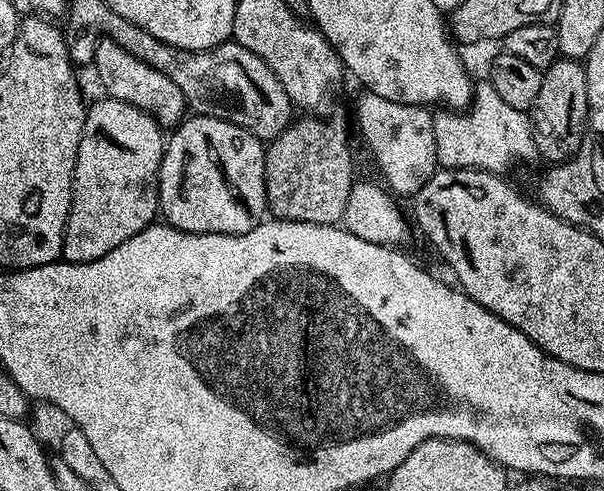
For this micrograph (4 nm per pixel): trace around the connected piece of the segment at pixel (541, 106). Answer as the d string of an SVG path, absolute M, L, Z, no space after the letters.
M560 58L546 68L542 77L536 102L529 112L535 130L535 150L540 157L551 160L547 162L562 162L577 154L587 130L587 70L578 59Z

